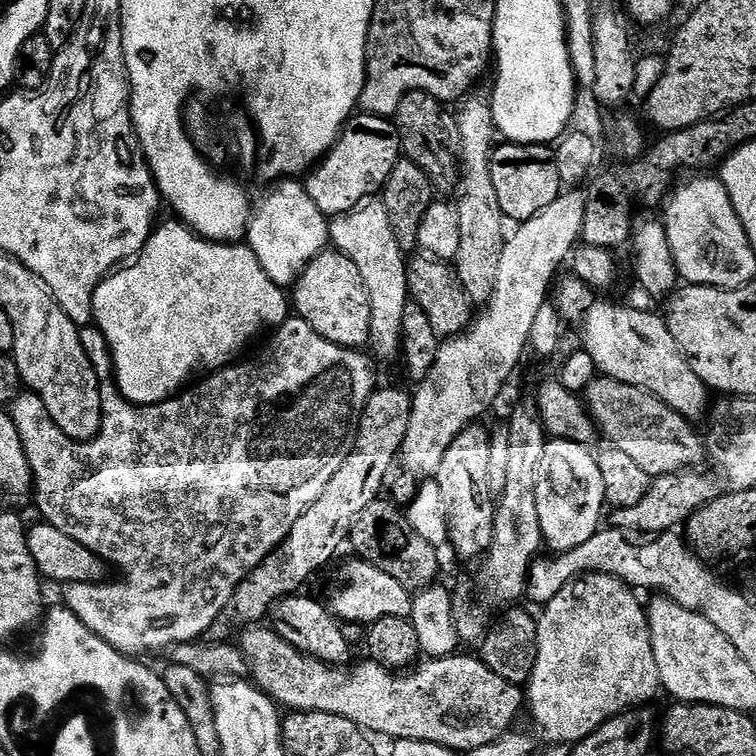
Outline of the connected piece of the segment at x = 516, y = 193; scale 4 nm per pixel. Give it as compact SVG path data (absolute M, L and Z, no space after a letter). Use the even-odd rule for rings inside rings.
M504 142L493 147L488 157L488 177L494 186L494 194L498 198L498 206L505 217L515 222L523 222L534 218L550 202L560 196L562 183L558 168L553 160L553 149L543 144L514 144Z

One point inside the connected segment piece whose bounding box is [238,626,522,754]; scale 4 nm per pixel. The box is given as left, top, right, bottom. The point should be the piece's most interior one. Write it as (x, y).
(456, 702)

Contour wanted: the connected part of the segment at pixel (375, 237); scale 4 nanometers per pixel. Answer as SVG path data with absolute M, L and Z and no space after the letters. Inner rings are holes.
M372 198L359 208L352 208L335 217L329 223L328 234L331 247L346 258L350 258L350 262L354 262L360 280L364 283L364 293L368 295L370 312L368 344L370 349L372 348L371 355L376 355L380 360L395 361L400 349L402 314L408 309L410 297L405 253L394 238L383 203Z

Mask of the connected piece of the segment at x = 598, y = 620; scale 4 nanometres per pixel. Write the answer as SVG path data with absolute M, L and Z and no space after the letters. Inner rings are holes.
M589 572L558 590L551 602L543 605L541 612L544 613L534 624L534 659L526 685L526 712L532 715L532 724L542 739L552 744L575 746L591 732L597 732L610 717L635 709L652 691L657 691L648 618L636 596L633 589L616 577Z

